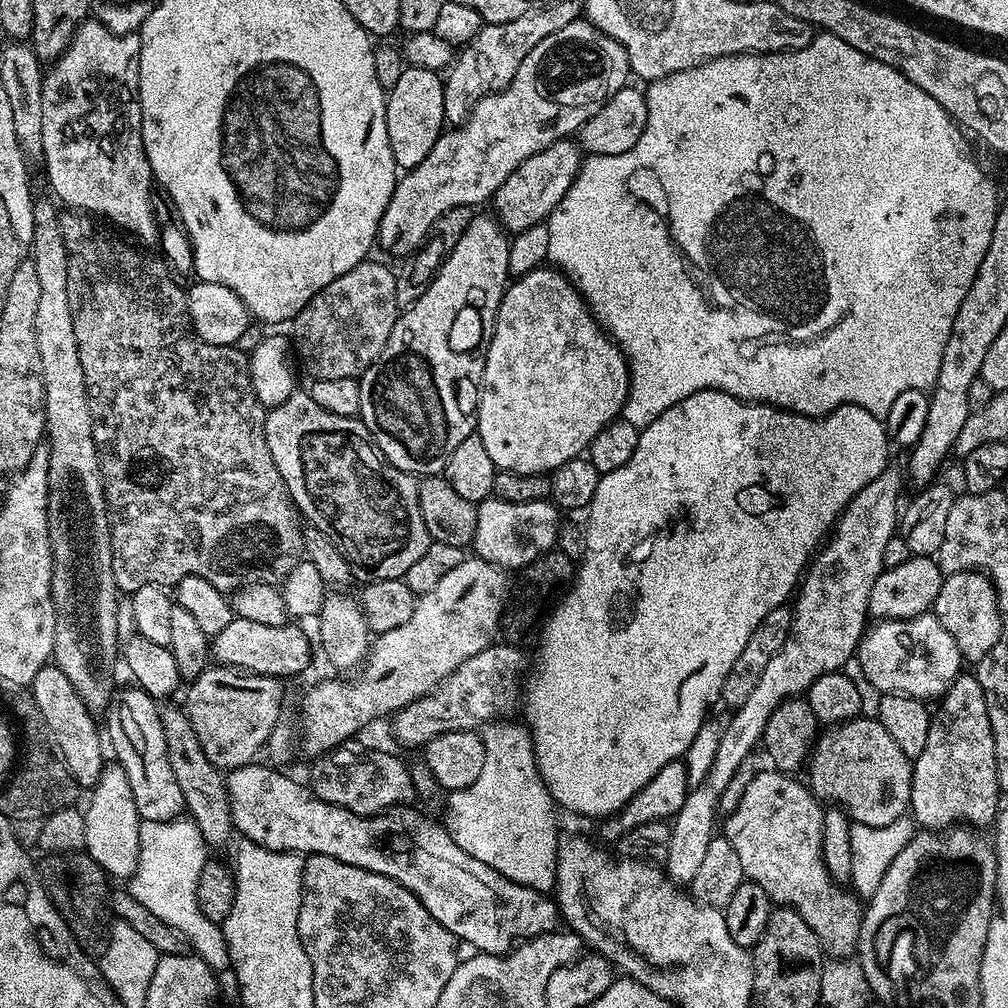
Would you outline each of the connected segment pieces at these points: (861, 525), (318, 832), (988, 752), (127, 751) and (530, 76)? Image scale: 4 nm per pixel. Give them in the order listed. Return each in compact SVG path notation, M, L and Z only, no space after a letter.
M890 462L887 467L884 468L882 474L878 476L878 478L874 479L872 482L868 483L865 487L862 488L855 496L854 499L848 503L847 507L844 510L843 515L837 521L833 532L831 533L830 539L821 547L821 550L813 557L811 564L808 566L805 571L805 575L801 584L799 585L797 594L794 598L794 603L792 606L793 609L793 619L791 622L791 630L787 634L786 642L783 643L783 649L778 652L778 654L774 655L773 658L770 658L770 663L766 666L765 673L762 674L762 678L758 680L756 686L754 686L753 693L750 694L749 698L746 698L746 702L742 704L740 708L731 713L729 717L728 724L726 726L726 731L722 734L721 745L718 746L718 750L715 751L715 760L713 766L708 771L706 778L700 785L697 785L694 789L691 789L686 798L686 802L683 803L682 810L679 811L677 816L673 817L671 823L671 840L670 846L668 847L668 856L664 861L664 868L669 876L669 879L678 884L690 884L694 878L694 875L698 874L698 869L702 866L703 856L706 854L707 847L710 846L710 842L715 837L716 832L714 832L714 828L718 826L718 820L716 824L716 818L718 819L718 806L719 800L721 798L722 792L724 792L724 788L730 784L730 780L734 777L734 774L738 771L739 768L743 766L743 764L749 759L747 758L752 750L757 748L757 746L761 743L761 740L764 737L764 732L766 728L766 722L769 721L770 715L773 714L774 710L778 708L780 704L783 704L785 700L793 699L807 693L810 685L814 683L818 678L821 677L822 674L832 673L843 669L846 665L844 665L852 656L857 653L859 649L859 644L862 636L864 635L867 626L868 626L868 608L870 602L870 593L874 590L874 583L878 580L881 574L884 572L885 566L882 562L883 551L886 550L886 545L890 542L890 538L896 535L898 530L898 521L900 518L900 505L898 506L898 500L900 498L900 492L902 490L902 482L905 483L906 474L903 468L903 465L896 464L896 462Z
M260 763L243 764L241 768L231 769L226 776L228 800L232 804L232 822L235 831L243 839L252 840L275 852L329 856L355 868L382 874L414 893L418 902L422 902L428 913L439 924L446 926L446 930L450 930L457 941L464 943L465 940L472 950L486 956L505 956L525 940L557 931L558 905L551 895L530 886L522 886L498 874L498 870L486 866L486 862L470 858L470 854L466 854L466 850L454 842L452 833L443 823L435 824L427 820L418 809L412 808L416 806L404 806L387 814L365 818L354 814L349 808L322 802L322 798L312 793L311 787L304 785L303 788L298 781Z
M961 674L948 687L939 704L940 709L935 709L932 717L930 734L926 734L926 747L912 765L911 815L924 830L948 830L953 826L971 826L976 830L984 830L987 824L988 827L995 825L1002 807L1002 789L996 769L994 734L990 730L990 718L982 686L977 682L975 675Z
M138 686L124 688L115 693L108 703L106 740L116 751L115 763L130 778L130 794L134 794L134 806L138 806L141 821L166 822L177 819L185 811L183 791L178 790L174 770L170 770L166 734L162 734L161 709L148 692Z
M577 18L574 22L562 26L562 30L554 30L554 34L550 34L550 38L542 38L542 42L538 42L538 46L534 46L534 50L530 50L530 54L526 54L526 58L522 58L522 66L518 66L514 78L502 91L492 92L488 96L481 98L463 124L449 127L447 130L441 132L438 142L434 142L434 150L430 150L430 154L426 154L426 158L422 158L420 165L416 168L407 169L397 179L396 189L390 198L390 206L386 206L386 210L382 214L380 225L376 231L379 247L384 247L388 252L397 252L400 256L406 255L407 252L413 251L412 253L415 253L429 239L432 225L436 223L438 218L442 218L442 214L446 214L446 210L450 210L454 206L472 208L473 206L477 206L476 204L486 203L487 200L489 203L495 197L498 186L502 186L502 182L506 182L506 178L510 178L510 174L514 174L514 170L518 170L518 166L522 162L526 162L526 158L538 154L538 150L546 150L546 146L550 146L554 142L579 133L584 123L594 114L598 114L600 107L611 96L618 94L618 90L622 90L629 83L629 80L630 69L626 50L614 38L610 38L605 32L600 32L593 24L588 23L587 19Z

